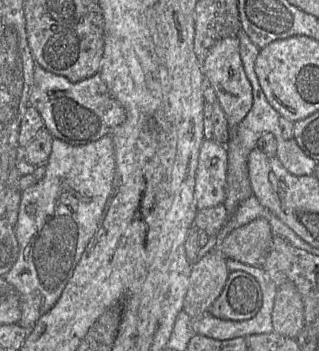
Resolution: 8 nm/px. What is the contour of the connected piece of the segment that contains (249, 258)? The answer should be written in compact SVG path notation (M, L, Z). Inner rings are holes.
M265 218L233 229L217 249L226 259L233 259L251 266L262 266L271 247L274 234Z

